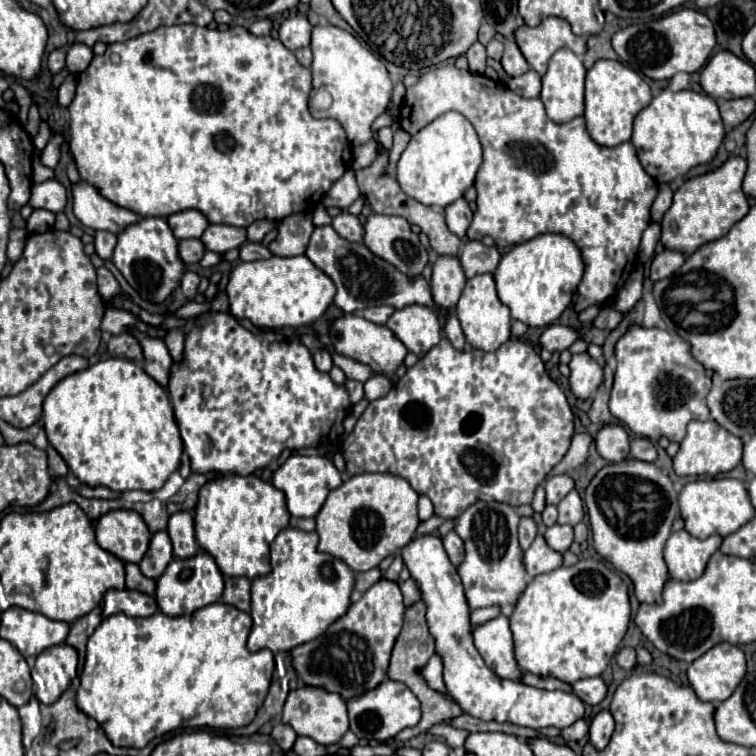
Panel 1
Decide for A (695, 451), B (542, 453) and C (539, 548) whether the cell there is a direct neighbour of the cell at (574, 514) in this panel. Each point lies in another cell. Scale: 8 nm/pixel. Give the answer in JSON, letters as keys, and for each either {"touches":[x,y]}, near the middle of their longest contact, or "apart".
{"A":"apart","B":"apart","C":"apart"}

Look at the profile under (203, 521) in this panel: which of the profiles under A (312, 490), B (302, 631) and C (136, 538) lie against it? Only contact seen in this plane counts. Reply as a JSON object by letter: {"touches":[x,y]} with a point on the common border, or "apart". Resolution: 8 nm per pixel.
{"A":{"touches":[284,497]},"B":{"touches":[269,553]},"C":"apart"}

